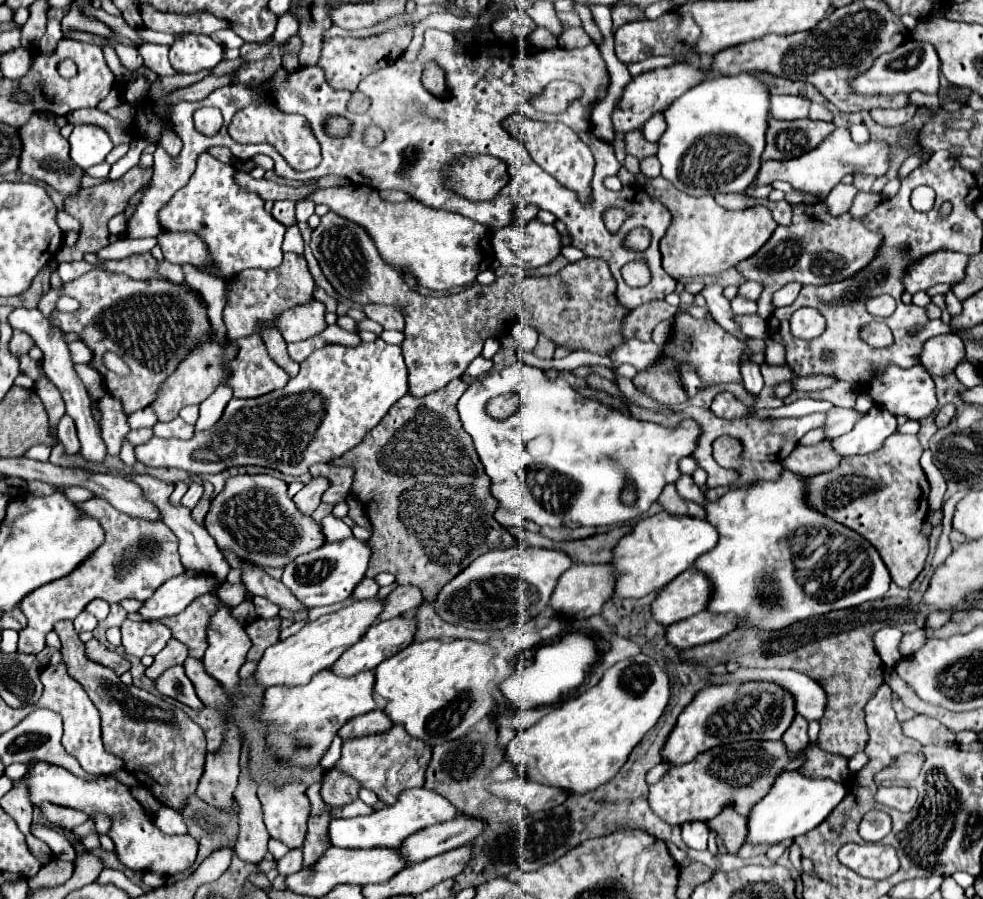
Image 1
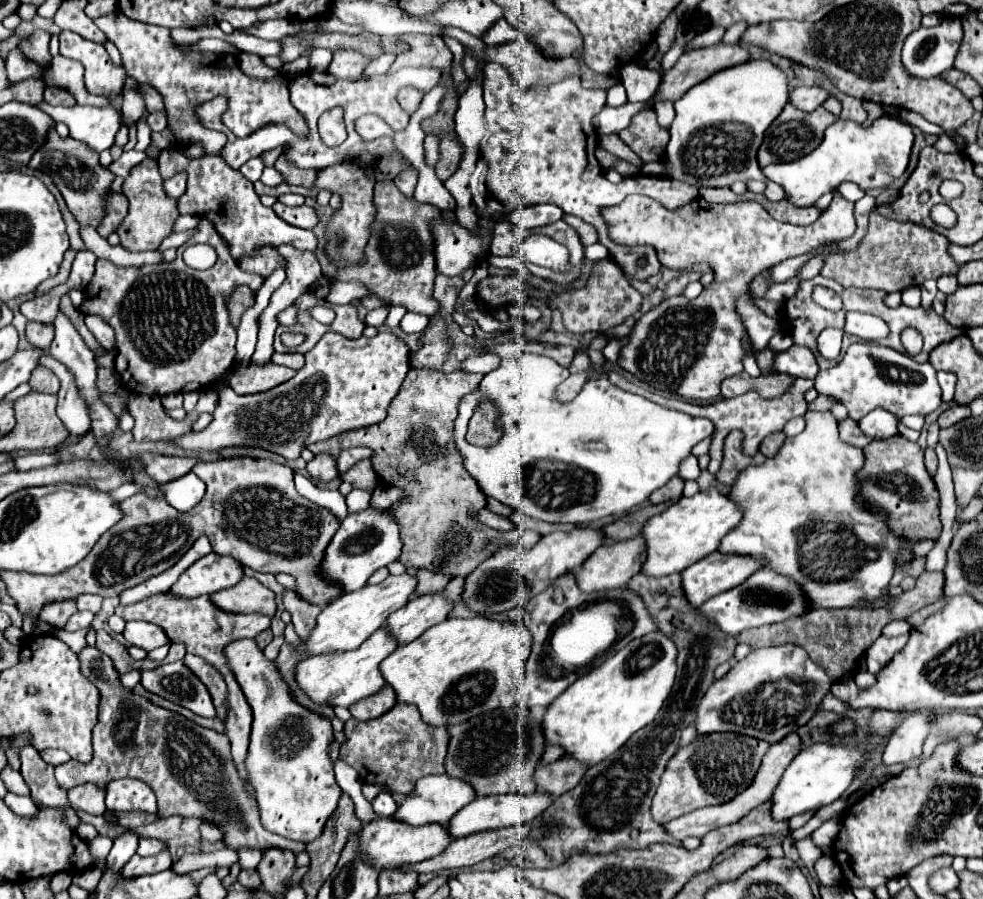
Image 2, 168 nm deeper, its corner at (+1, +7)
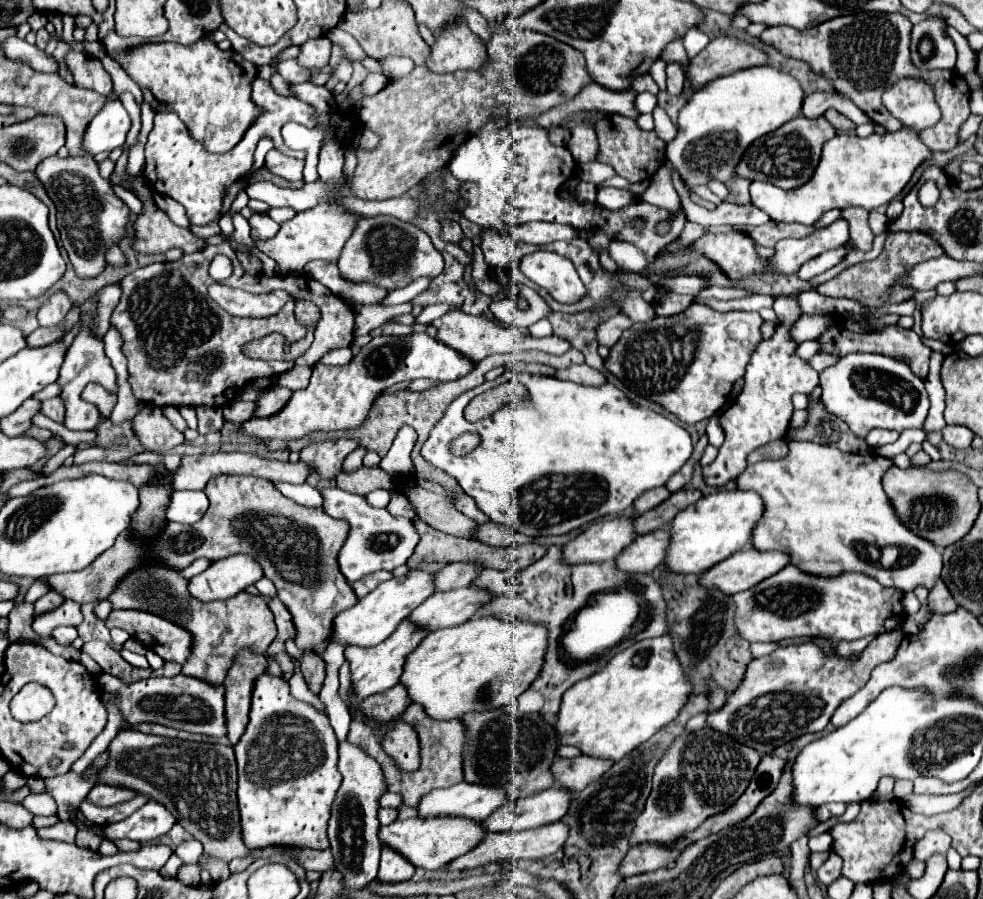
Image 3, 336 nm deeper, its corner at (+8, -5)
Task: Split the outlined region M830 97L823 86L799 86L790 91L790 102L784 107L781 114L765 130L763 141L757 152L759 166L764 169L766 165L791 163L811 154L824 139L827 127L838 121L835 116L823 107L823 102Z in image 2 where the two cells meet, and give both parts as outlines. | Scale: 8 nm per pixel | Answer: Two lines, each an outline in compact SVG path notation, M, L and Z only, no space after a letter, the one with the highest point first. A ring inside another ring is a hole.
M799 86L790 91L790 103L801 111L812 112L823 106L823 102L830 97L823 86Z
M787 102L787 106L784 107L781 114L765 130L763 141L757 152L759 166L764 169L766 165L770 164L791 163L811 154L823 141L827 127L836 121L838 121L838 116L829 113L823 106L818 107L815 111L806 112Z

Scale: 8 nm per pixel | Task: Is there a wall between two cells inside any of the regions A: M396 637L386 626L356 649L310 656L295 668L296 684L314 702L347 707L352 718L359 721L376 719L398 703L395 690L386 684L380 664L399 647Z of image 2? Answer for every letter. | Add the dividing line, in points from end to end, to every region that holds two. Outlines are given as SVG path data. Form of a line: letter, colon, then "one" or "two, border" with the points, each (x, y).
A: two, border (386, 684), (375, 694), (360, 698), (348, 708)

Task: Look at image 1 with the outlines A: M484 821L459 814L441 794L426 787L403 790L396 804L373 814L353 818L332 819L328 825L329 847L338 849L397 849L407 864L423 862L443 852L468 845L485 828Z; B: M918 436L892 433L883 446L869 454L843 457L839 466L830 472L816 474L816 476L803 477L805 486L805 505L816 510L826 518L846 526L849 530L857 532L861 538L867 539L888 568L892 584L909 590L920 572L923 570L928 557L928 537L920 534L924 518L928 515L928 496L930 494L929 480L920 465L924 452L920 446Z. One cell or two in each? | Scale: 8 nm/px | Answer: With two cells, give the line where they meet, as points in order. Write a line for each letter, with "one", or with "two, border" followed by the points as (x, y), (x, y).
A: two, border (459, 815), (451, 820), (441, 821), (418, 829), (408, 836), (397, 848)
B: one

